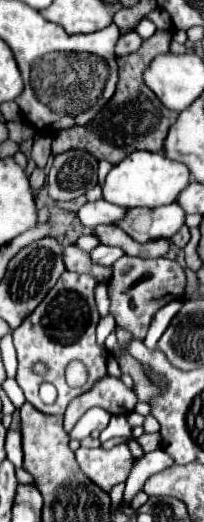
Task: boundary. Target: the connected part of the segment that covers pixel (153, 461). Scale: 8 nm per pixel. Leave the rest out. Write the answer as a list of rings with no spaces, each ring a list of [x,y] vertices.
[[[154,450],[144,454],[140,460],[136,460],[130,476],[128,476],[128,484],[124,488],[124,502],[122,506],[130,506],[132,498],[142,490],[142,484],[156,472],[172,466],[172,458],[164,452],[164,450]]]

